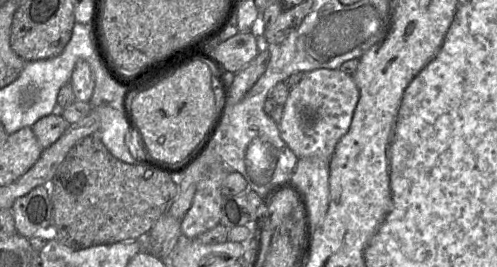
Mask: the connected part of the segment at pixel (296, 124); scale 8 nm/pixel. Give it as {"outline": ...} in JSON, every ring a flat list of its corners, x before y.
{"outline":[[316,69,305,72,301,81,290,90,279,124,280,135,297,158,319,158,330,164,335,147,348,132,360,92,352,75,339,69]]}

